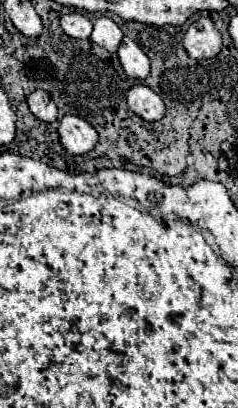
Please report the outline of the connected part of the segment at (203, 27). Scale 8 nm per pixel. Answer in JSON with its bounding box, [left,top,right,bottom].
[183,17,221,59]

